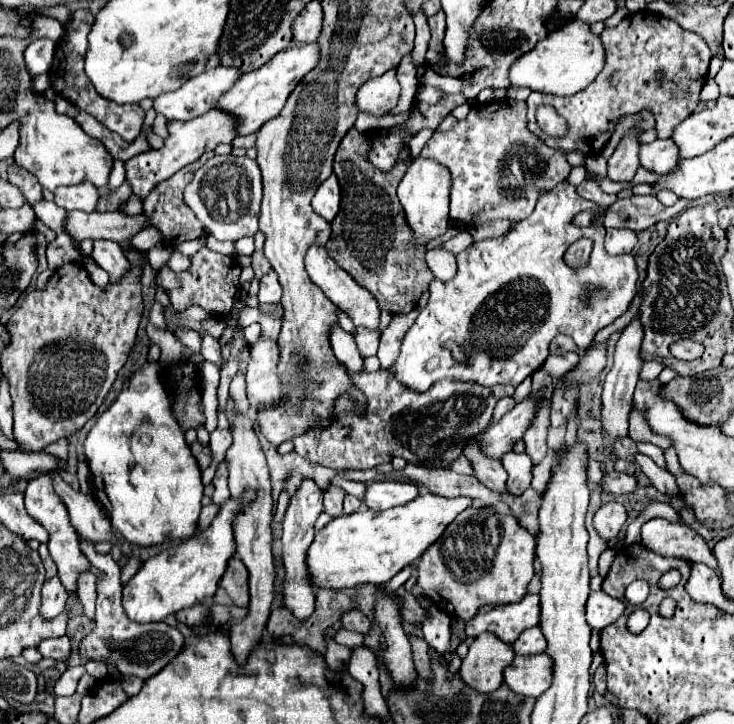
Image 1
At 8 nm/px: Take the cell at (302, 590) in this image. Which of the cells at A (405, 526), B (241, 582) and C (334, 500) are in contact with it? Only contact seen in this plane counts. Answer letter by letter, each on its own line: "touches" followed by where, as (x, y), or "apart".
A: touches (306, 560)
B: apart
C: touches (323, 500)

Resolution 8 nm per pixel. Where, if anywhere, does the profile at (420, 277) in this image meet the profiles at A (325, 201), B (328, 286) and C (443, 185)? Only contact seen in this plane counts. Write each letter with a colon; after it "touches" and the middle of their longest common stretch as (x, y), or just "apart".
A: touches (340, 193)
B: touches (353, 278)
C: touches (403, 213)

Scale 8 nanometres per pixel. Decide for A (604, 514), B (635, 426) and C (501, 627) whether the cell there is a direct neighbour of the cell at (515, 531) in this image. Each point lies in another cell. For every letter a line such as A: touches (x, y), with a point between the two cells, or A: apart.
A: apart
B: apart
C: touches (511, 602)

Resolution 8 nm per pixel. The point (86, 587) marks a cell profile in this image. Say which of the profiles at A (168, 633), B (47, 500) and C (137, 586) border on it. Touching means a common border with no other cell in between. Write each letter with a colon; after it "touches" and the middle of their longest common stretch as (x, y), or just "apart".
A: touches (95, 599)
B: touches (77, 579)
C: apart

